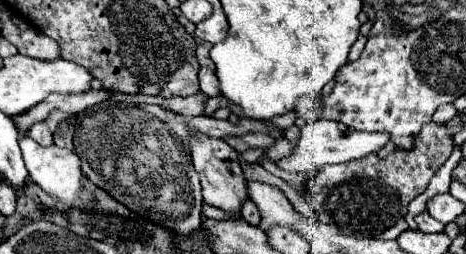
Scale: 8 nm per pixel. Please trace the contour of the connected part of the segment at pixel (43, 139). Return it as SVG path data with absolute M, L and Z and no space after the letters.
M39 121L39 123L35 123L31 129L29 129L29 133L27 133L31 139L35 139L39 145L43 145L43 147L49 147L49 145L53 145L53 135L49 135L49 129L45 127L45 123L43 121Z

